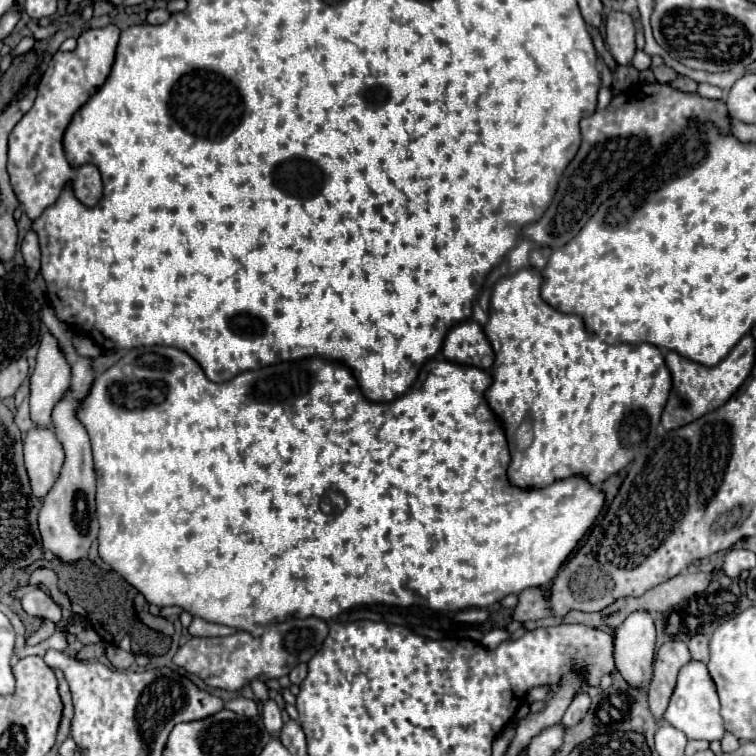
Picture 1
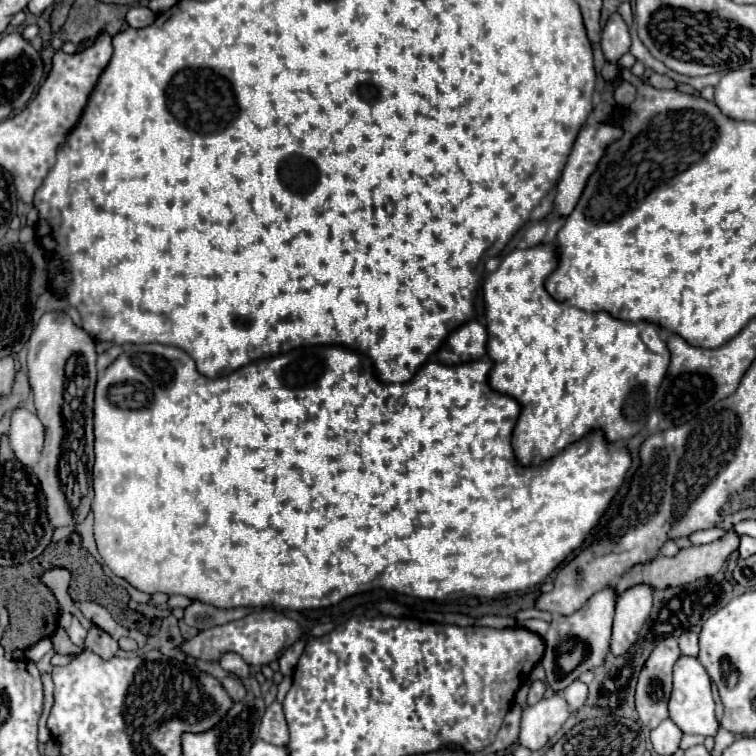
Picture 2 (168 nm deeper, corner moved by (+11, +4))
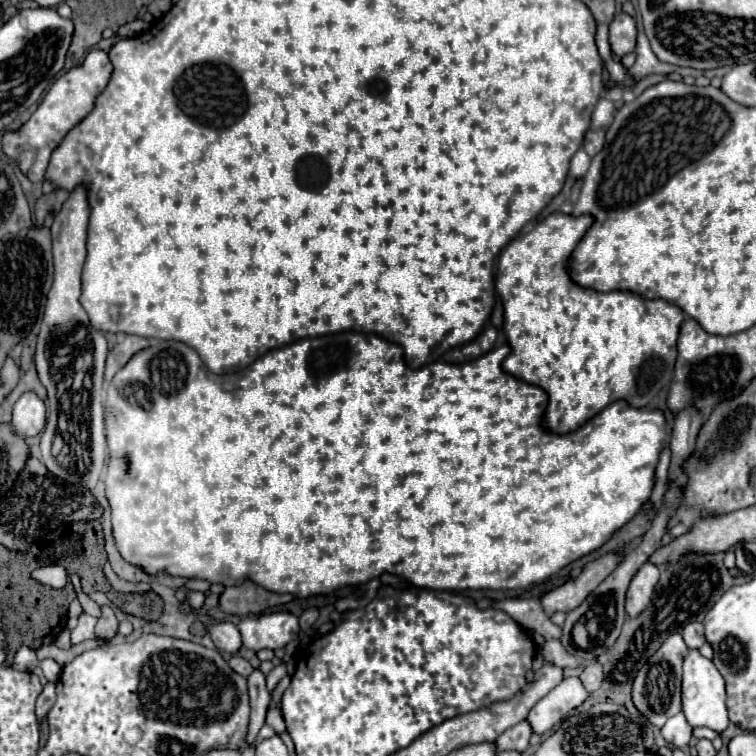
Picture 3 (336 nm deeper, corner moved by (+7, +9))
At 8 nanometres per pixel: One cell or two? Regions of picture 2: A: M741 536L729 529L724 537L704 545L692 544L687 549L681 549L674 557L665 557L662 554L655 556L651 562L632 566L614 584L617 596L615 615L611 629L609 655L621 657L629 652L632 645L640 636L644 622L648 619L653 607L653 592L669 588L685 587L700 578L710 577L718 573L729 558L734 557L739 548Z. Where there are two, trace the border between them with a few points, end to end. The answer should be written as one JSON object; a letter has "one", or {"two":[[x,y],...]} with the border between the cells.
{"A":{"two":[[653,591],[646,584],[636,584],[617,596]]}}

